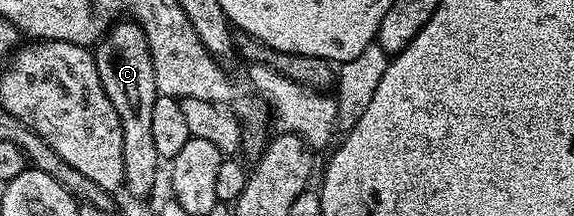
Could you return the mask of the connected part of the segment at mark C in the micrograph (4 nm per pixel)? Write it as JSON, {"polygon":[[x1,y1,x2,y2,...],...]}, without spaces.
{"polygon":[[121,19,100,37,94,55,102,90,106,90,106,98,110,98,110,106,118,110,118,122,122,122,123,191,128,191,132,196,148,196,156,184,156,175,160,172,162,161,158,149,154,147,152,133,152,111,158,93,156,71,152,65,146,34,131,19]]}

